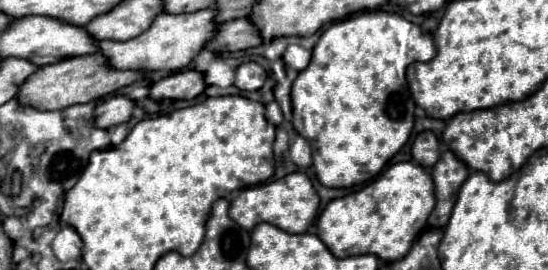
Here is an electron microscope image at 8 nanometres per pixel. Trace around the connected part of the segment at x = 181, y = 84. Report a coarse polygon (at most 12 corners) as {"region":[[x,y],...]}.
{"region":[[194,69],[150,85],[150,99],[194,99],[206,89]]}

